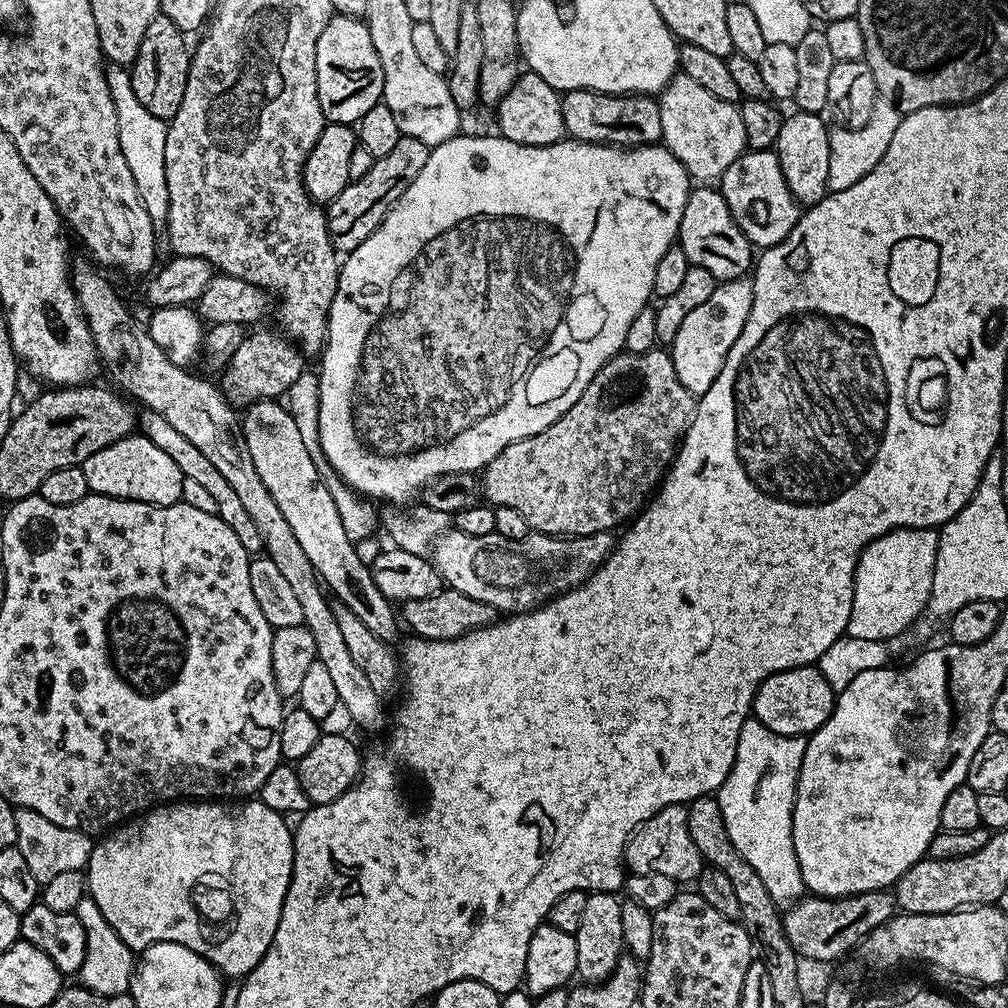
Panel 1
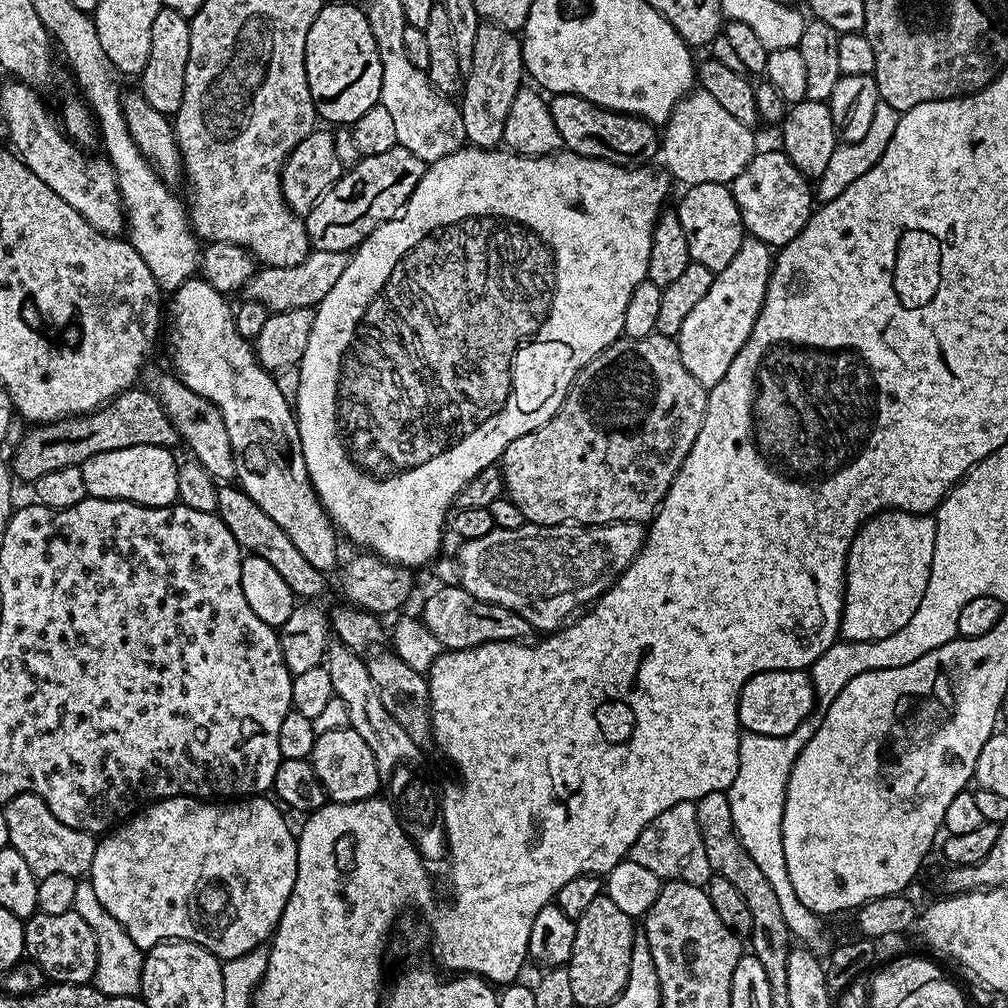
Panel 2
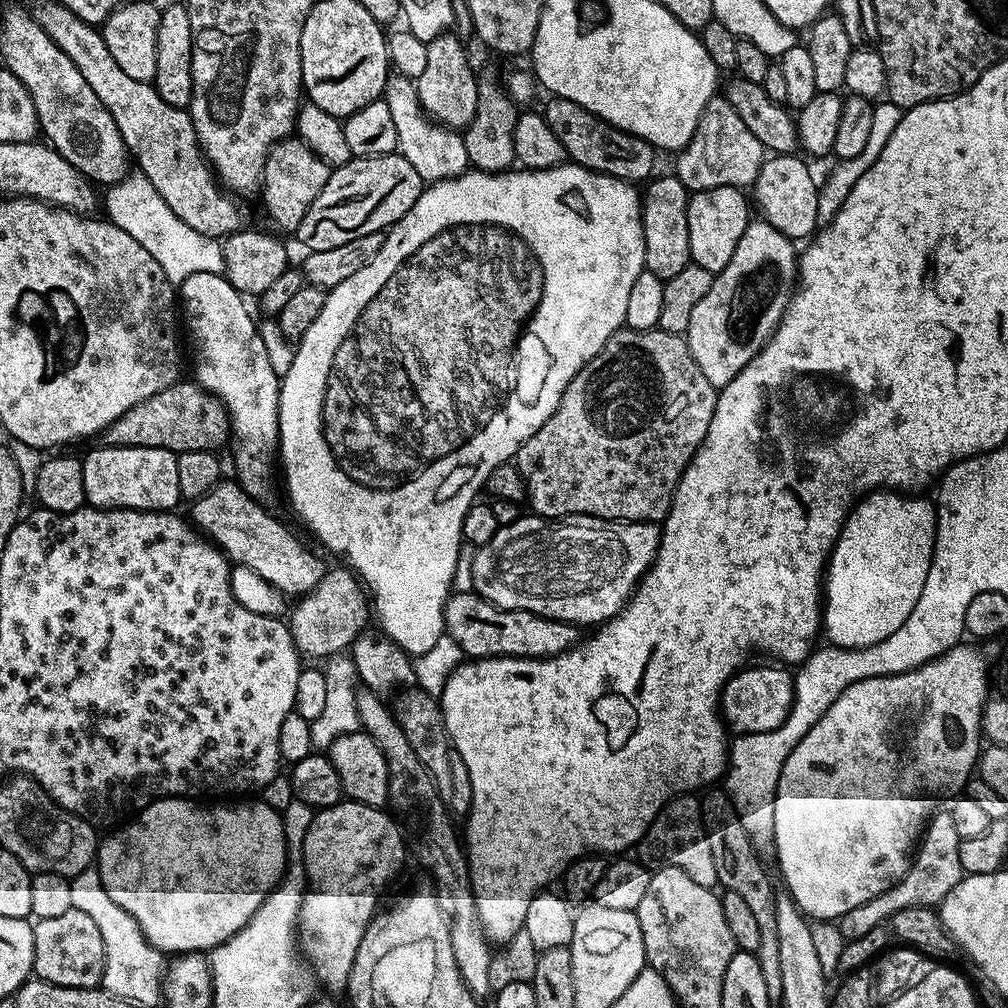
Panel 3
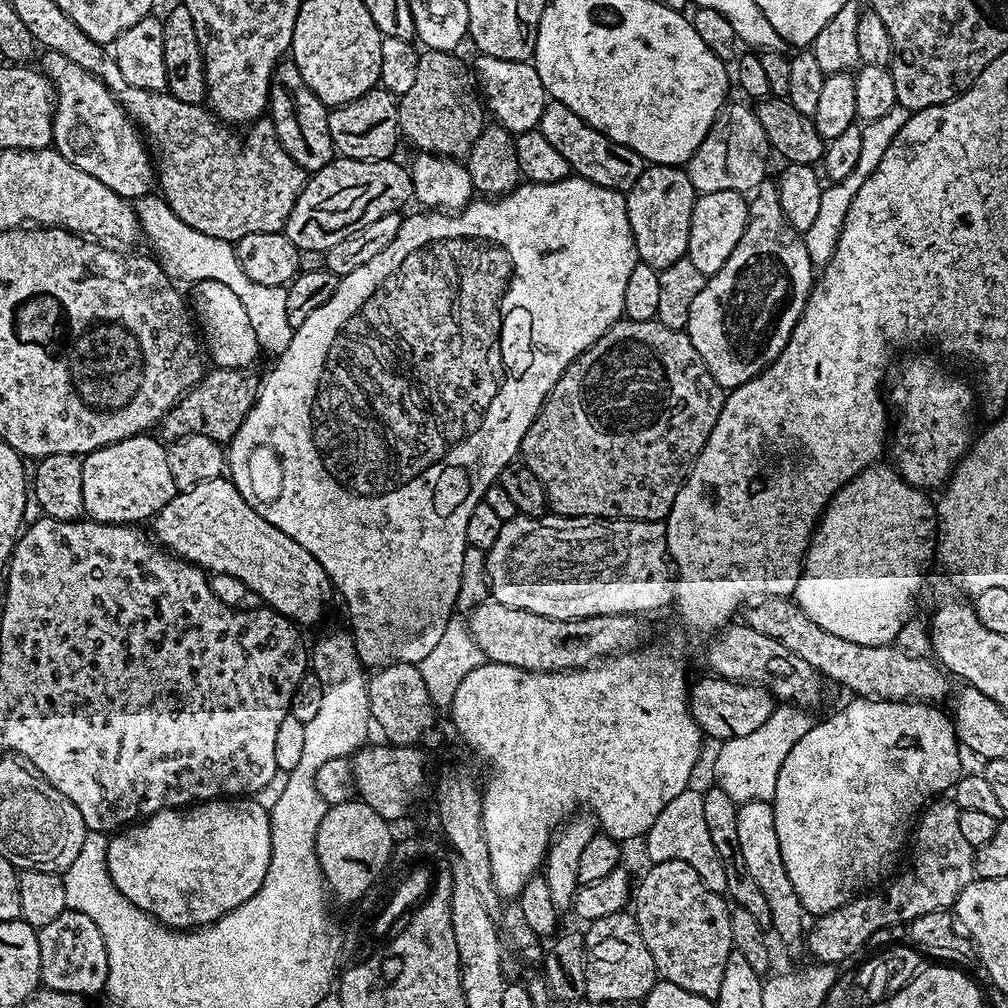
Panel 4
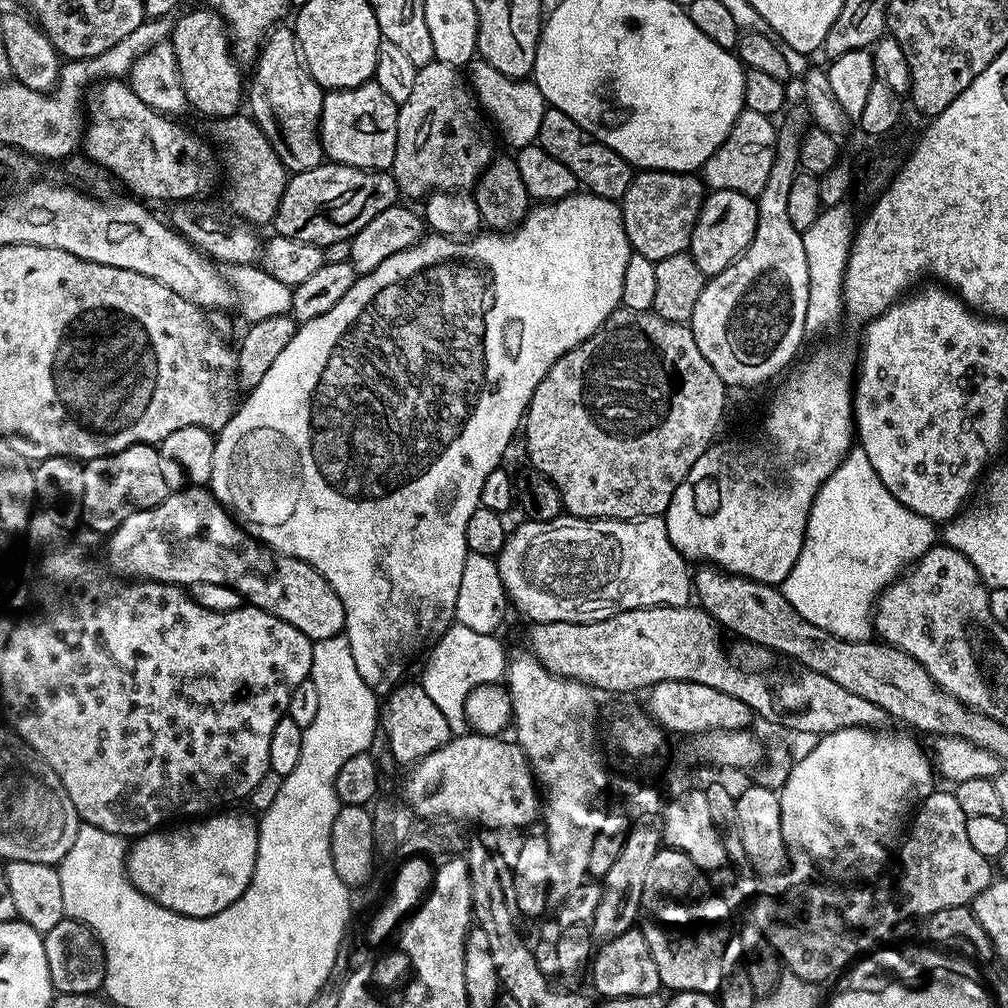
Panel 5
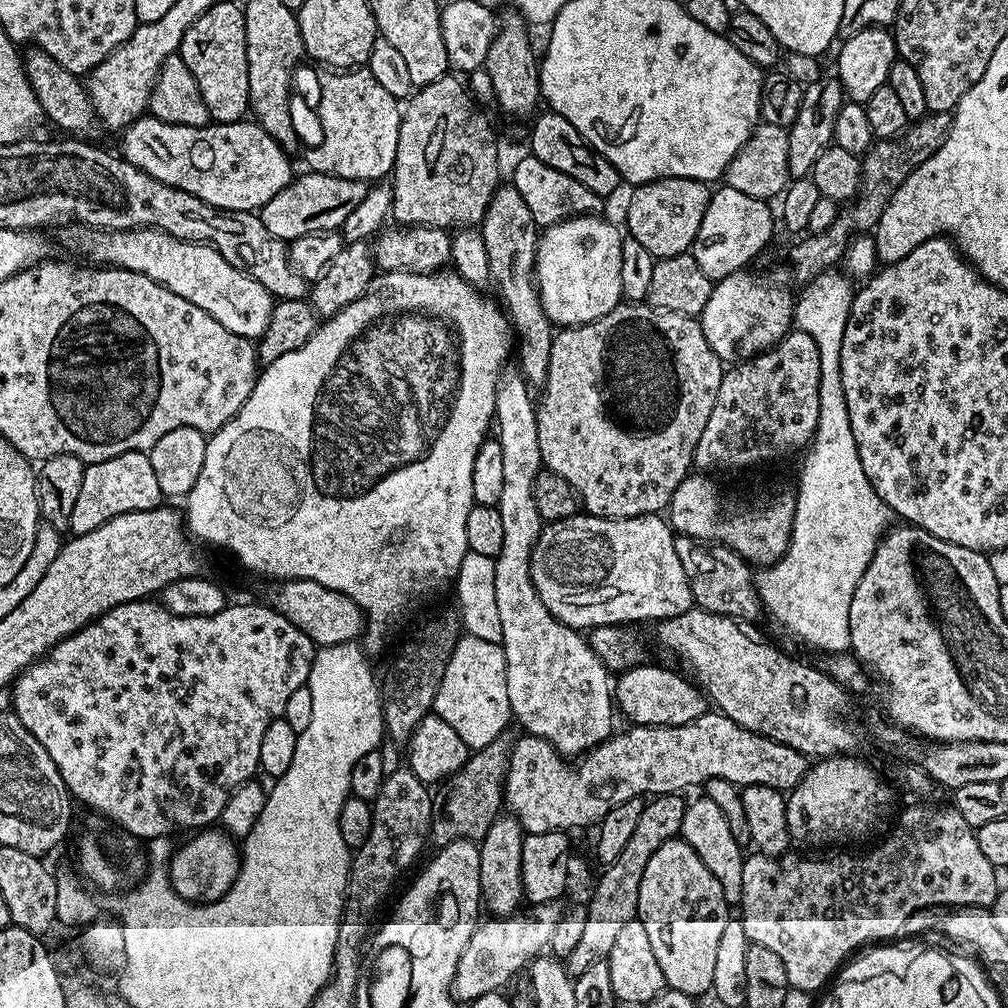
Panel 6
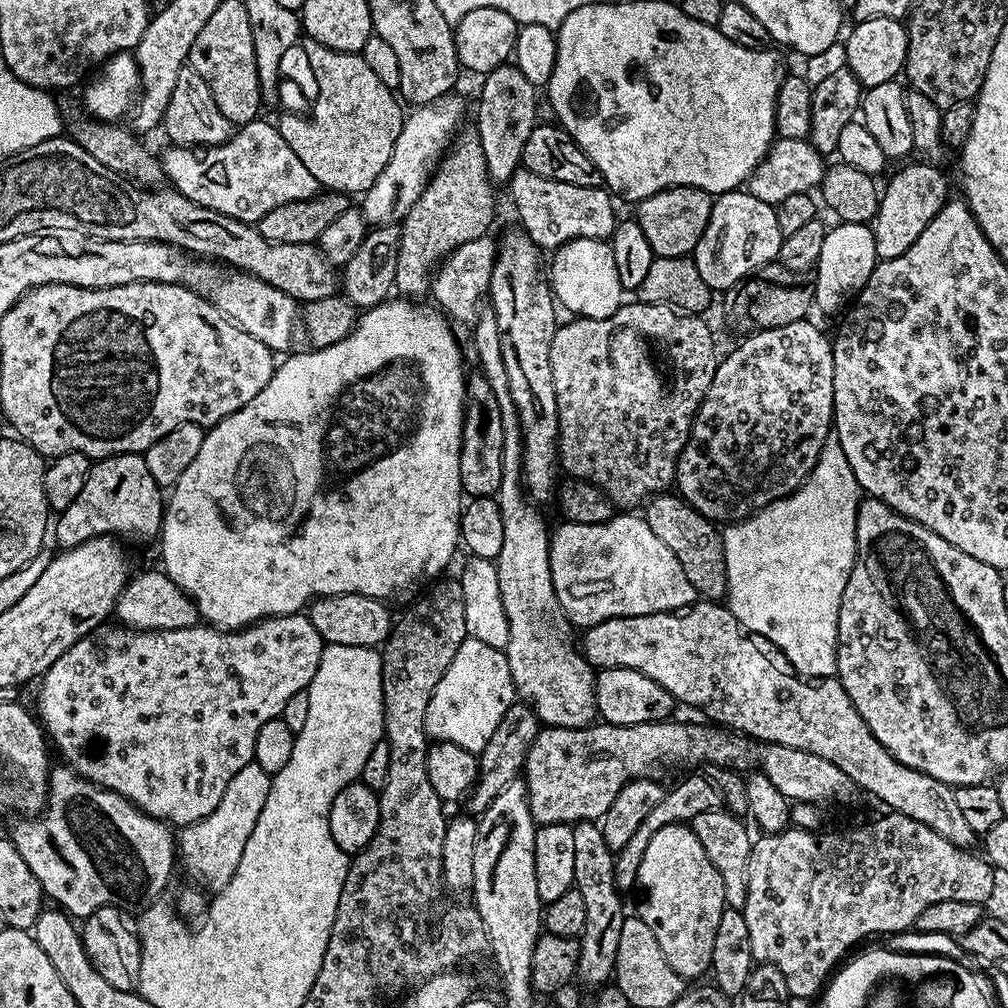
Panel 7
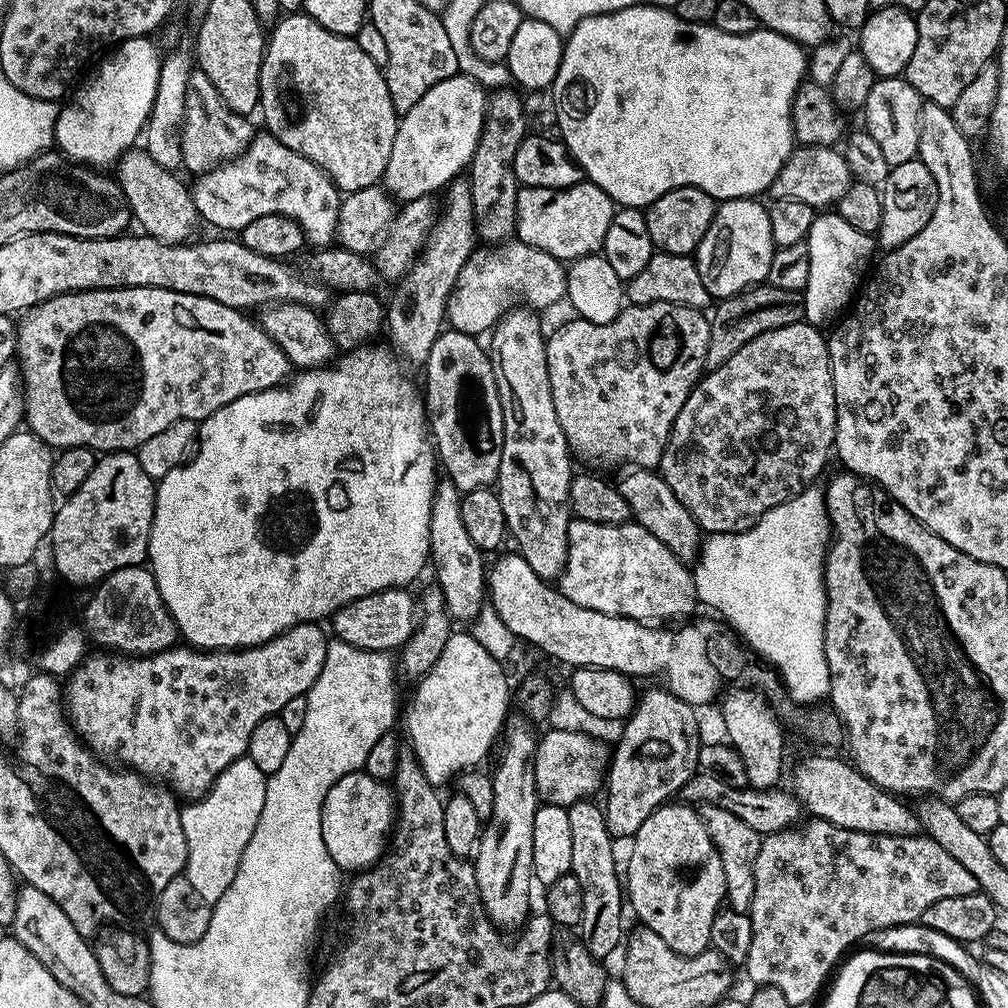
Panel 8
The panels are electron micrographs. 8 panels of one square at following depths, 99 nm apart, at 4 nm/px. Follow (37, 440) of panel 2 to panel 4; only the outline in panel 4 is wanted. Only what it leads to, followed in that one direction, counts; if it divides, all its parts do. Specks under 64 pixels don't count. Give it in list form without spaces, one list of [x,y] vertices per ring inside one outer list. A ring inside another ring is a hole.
[[[213,367],[211,370],[205,371],[199,384],[191,388],[160,421],[159,439],[171,442],[200,432],[202,438],[214,438],[214,442],[225,446],[229,444],[234,438],[234,434],[238,434],[242,422],[246,422],[246,414],[250,414],[256,401],[256,395],[260,393],[261,377],[259,375],[256,377],[252,371],[251,367]]]

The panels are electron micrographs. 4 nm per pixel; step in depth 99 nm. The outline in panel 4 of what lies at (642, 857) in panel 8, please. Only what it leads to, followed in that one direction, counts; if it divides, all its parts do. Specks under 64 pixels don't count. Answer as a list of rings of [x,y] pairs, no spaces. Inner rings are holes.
[[[671,860],[652,864],[634,888],[636,925],[663,979],[707,1000],[718,998],[722,974],[734,951],[730,938],[730,904],[719,892],[711,892],[698,878],[694,866]]]

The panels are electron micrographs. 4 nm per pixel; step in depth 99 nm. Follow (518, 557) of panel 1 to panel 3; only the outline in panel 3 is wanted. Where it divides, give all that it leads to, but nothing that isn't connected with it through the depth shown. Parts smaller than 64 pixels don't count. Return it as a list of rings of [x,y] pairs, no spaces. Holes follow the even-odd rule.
[[[524,514],[513,524],[501,526],[490,542],[477,547],[473,589],[500,608],[526,610],[577,626],[599,626],[623,610],[645,572],[652,567],[659,545],[660,528],[652,522],[553,522]]]

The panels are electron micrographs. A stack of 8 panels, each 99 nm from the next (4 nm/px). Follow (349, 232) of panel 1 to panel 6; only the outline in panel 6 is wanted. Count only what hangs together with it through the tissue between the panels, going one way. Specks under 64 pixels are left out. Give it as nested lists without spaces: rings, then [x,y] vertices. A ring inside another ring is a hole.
[[[305,171],[305,176],[297,175],[286,187],[278,190],[270,202],[259,209],[260,221],[274,234],[274,238],[291,242],[294,238],[302,238],[315,232],[335,232],[343,229],[346,218],[366,198],[369,185],[363,180],[338,178],[321,172]]]

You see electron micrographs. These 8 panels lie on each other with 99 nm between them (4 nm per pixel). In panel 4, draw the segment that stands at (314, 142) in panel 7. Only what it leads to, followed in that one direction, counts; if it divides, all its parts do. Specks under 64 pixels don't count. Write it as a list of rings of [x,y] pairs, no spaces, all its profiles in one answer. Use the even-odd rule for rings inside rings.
[[[379,86],[371,88],[362,98],[333,107],[328,114],[330,138],[335,151],[349,160],[387,160],[398,141],[400,109],[397,97]]]

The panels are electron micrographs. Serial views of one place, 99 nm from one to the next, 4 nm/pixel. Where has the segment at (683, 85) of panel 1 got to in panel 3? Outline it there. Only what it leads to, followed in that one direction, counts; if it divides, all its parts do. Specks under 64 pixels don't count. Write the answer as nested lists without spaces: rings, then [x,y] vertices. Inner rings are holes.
[[[723,95],[713,96],[702,110],[702,118],[694,130],[688,145],[675,157],[674,175],[685,184],[689,193],[710,190],[718,186],[730,186],[741,190],[755,184],[758,170],[766,159],[766,149],[750,129],[738,118],[734,106]]]

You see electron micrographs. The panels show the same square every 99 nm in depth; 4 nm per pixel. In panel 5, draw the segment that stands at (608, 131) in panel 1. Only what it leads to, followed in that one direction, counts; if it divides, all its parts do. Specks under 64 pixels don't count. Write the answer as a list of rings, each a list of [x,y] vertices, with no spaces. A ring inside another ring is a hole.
[[[548,106],[543,115],[538,143],[546,150],[546,154],[550,154],[550,158],[558,158],[558,162],[562,162],[562,166],[574,174],[577,185],[607,200],[623,200],[634,175],[632,165],[626,162],[626,158],[622,158],[622,154],[614,154],[610,146],[589,138],[576,125],[574,118],[562,114],[562,110]]]

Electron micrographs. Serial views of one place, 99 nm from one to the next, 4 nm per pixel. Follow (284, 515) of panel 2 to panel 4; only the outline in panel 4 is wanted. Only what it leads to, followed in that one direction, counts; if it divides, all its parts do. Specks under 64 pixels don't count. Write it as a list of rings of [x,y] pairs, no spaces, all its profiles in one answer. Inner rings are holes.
[[[214,280],[193,283],[190,290],[190,308],[211,363],[218,368],[246,368],[255,365],[256,354],[261,353],[261,348],[238,296],[229,287]]]

